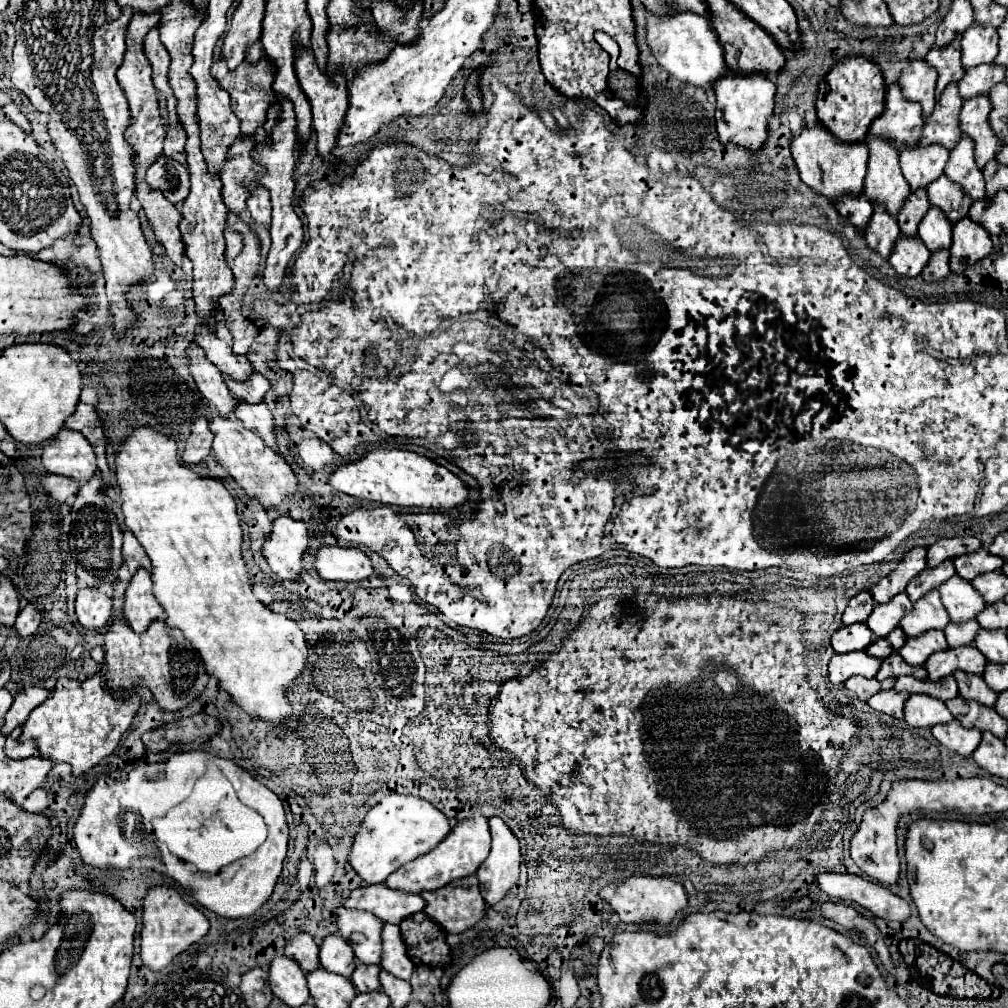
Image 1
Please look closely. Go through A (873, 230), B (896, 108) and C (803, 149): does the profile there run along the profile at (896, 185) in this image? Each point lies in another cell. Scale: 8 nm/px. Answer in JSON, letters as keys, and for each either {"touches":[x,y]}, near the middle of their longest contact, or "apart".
{"A":{"touches":[884,210]},"B":{"touches":[884,137]},"C":{"touches":[866,164]}}

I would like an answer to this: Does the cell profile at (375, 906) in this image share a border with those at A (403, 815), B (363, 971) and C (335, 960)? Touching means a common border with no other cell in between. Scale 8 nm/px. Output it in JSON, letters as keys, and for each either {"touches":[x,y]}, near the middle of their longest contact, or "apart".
{"A":{"touches":[375,883]},"B":"apart","C":"apart"}

